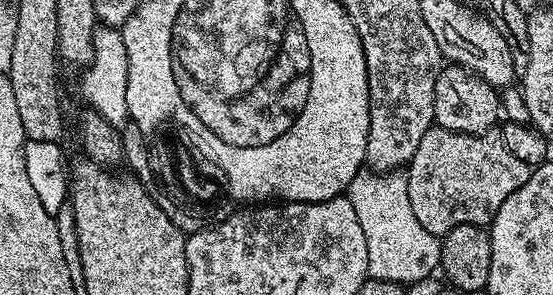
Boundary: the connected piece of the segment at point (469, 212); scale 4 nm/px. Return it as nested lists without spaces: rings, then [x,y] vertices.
[[[434,125],[426,137],[418,141],[406,174],[414,217],[418,217],[426,233],[443,237],[458,225],[484,227],[491,224],[498,209],[502,209],[502,201],[526,185],[530,168],[506,149],[499,130],[467,135]]]

